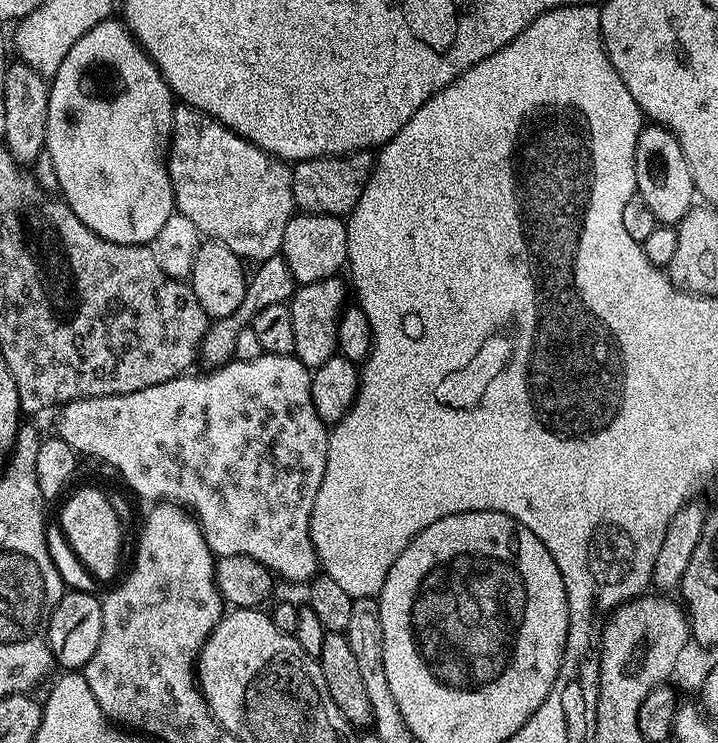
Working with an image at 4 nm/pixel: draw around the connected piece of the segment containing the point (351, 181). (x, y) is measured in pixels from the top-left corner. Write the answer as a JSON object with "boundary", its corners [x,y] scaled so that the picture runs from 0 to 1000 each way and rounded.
{"boundary":[[[513,202],[487,205],[483,210],[444,210],[408,219],[407,260],[412,280],[432,288],[483,292],[493,277],[499,277],[499,266],[504,266],[504,256],[518,238],[519,219],[519,206]]]}

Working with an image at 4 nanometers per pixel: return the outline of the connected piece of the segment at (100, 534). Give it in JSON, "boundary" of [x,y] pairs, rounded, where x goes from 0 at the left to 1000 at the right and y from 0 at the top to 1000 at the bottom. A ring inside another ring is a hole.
{"boundary":[[[111,657],[97,668],[88,674],[91,678],[84,689],[84,711],[102,746],[117,758],[118,767],[131,779],[160,782],[162,769],[167,764],[167,731],[173,727],[160,681],[134,657]]]}

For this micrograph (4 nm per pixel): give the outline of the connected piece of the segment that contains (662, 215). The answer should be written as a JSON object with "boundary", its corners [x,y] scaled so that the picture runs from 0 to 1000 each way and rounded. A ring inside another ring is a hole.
{"boundary":[[[898,166],[889,180],[886,257],[900,277],[911,283],[914,297],[925,304],[946,301],[947,295],[967,279],[969,252],[955,218],[955,207],[950,207],[950,197],[944,197],[944,186],[939,186],[936,176],[919,167]]]}

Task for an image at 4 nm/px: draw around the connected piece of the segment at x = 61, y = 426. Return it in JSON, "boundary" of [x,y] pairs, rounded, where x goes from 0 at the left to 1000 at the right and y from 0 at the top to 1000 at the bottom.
{"boundary":[[[369,476],[348,487],[337,487],[327,482],[290,498],[286,506],[258,503],[244,506],[241,511],[226,514],[220,520],[203,520],[203,525],[192,525],[181,530],[163,533],[132,533],[100,538],[82,550],[84,561],[78,565],[77,585],[85,587],[113,615],[130,614],[134,619],[146,619],[156,630],[167,634],[167,641],[196,668],[210,676],[238,676],[263,685],[273,701],[279,704],[281,719],[292,735],[295,747],[305,751],[320,746],[343,746],[379,770],[380,777],[403,781],[407,786],[428,787],[442,774],[443,755],[437,729],[432,721],[432,692],[437,686],[437,670],[443,670],[443,659],[448,654],[448,643],[454,638],[454,616],[457,615],[458,572],[451,569],[443,557],[435,534],[435,501],[412,478],[389,479]]]}

